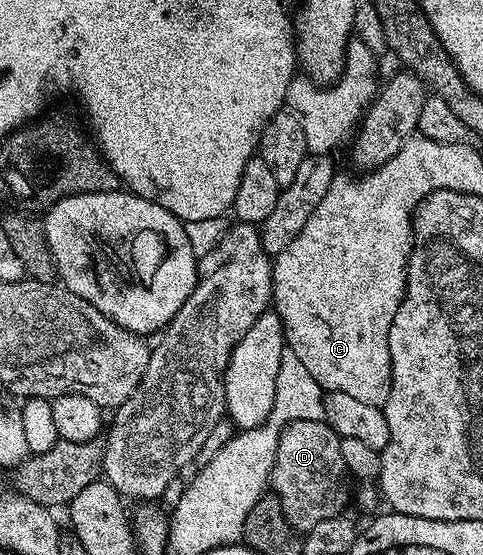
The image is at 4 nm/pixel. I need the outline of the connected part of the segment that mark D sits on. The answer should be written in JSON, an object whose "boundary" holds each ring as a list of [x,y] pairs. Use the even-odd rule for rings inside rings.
{"boundary":[[[295,420],[279,436],[269,486],[282,505],[283,516],[298,532],[315,528],[319,520],[342,513],[345,506],[345,478],[340,436],[323,420]]]}

